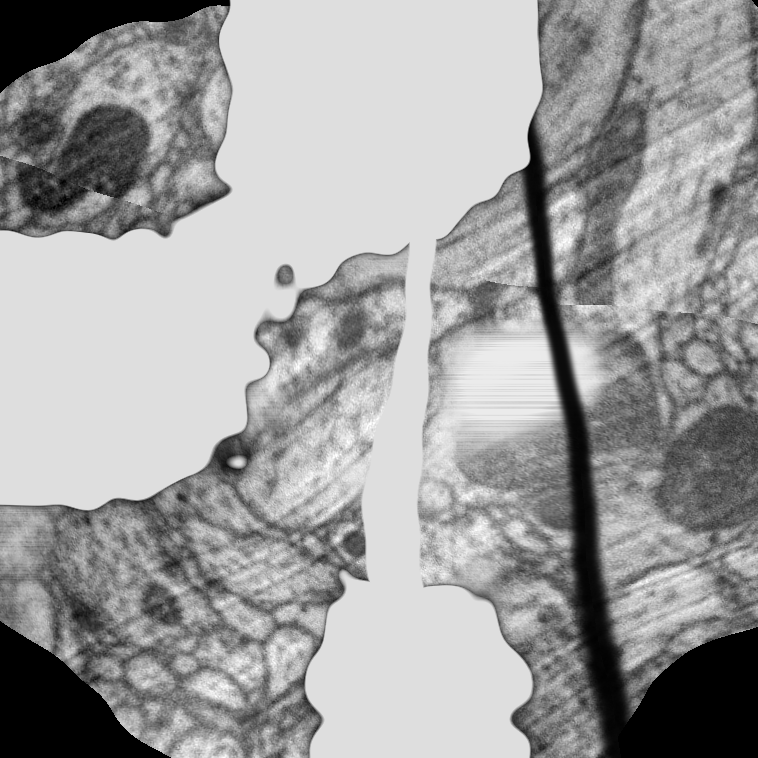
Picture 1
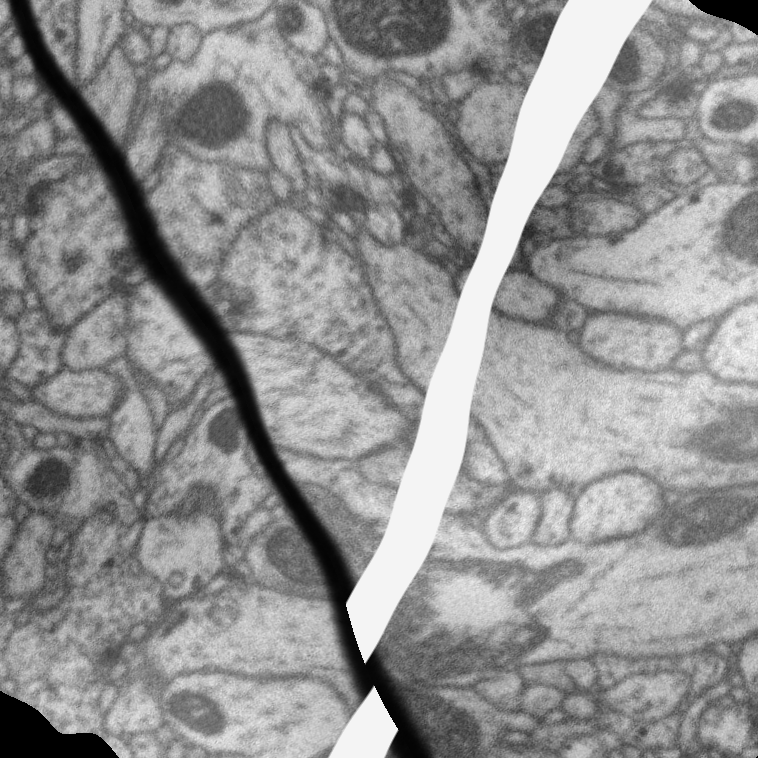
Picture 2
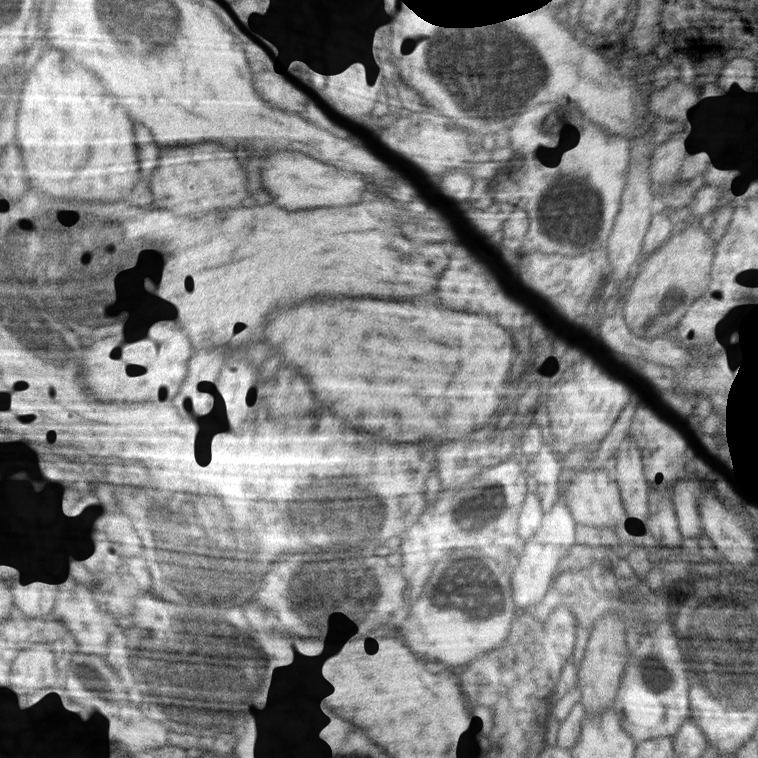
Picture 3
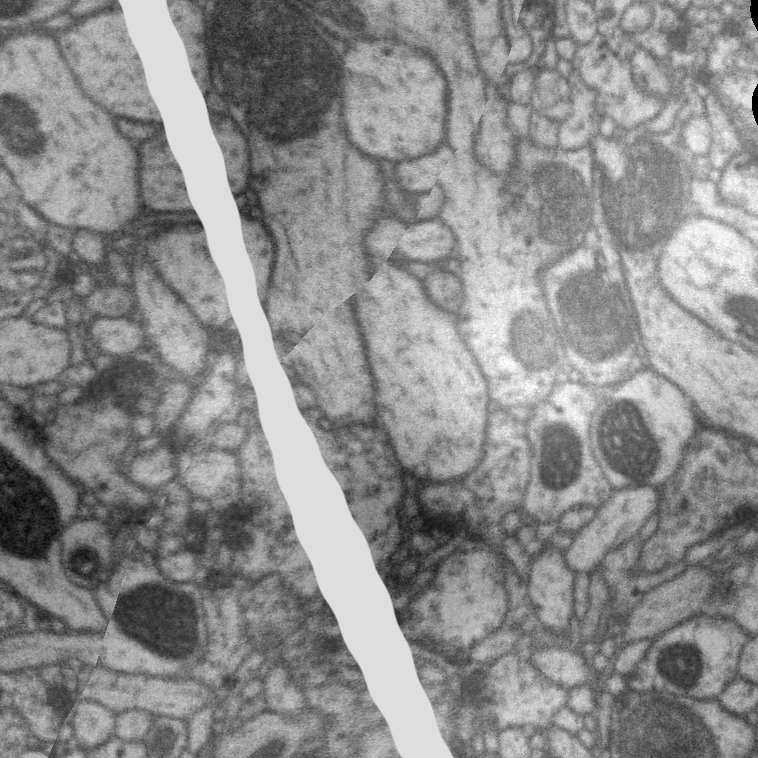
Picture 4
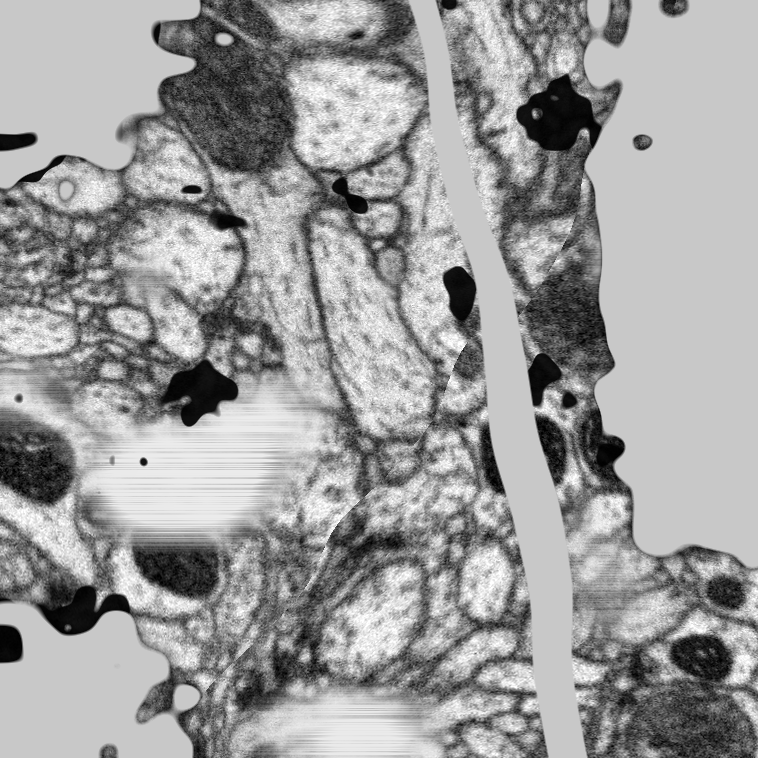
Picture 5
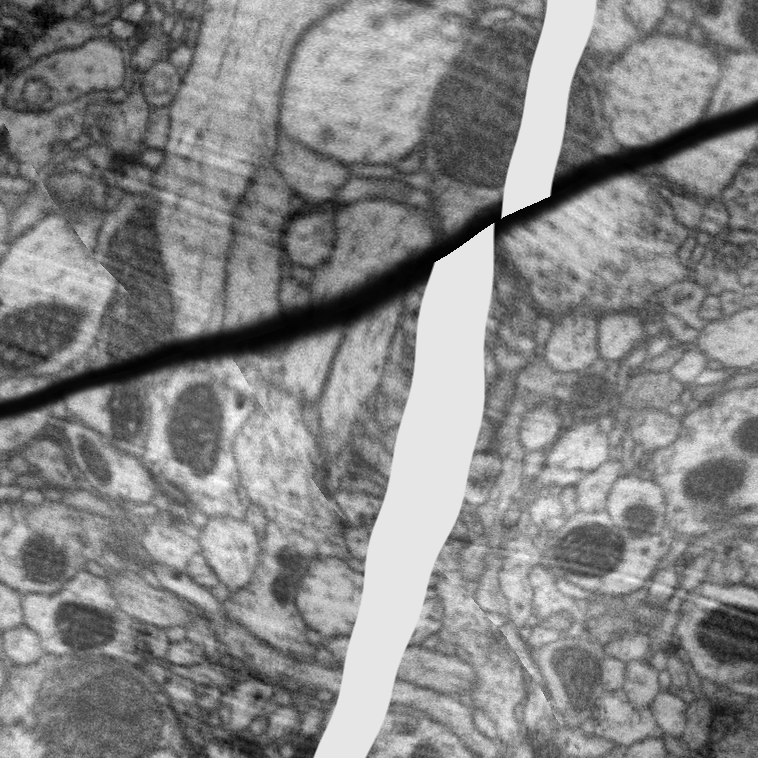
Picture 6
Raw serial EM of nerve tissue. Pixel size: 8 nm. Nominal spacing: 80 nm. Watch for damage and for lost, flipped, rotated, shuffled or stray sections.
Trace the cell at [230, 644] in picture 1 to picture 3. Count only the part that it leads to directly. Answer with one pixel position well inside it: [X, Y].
[663, 523]

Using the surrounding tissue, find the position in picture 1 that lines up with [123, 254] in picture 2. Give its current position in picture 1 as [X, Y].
[167, 572]

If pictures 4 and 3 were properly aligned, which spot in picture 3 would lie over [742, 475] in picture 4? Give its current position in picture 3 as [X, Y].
[507, 704]

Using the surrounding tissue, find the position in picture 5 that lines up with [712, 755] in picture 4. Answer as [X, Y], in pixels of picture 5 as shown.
[745, 744]

